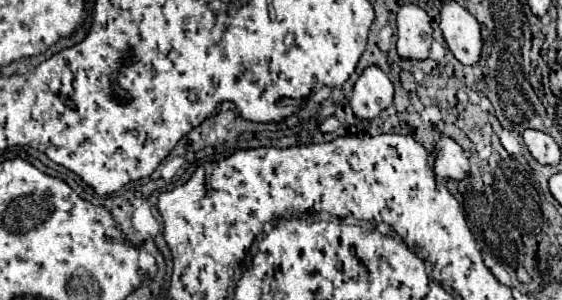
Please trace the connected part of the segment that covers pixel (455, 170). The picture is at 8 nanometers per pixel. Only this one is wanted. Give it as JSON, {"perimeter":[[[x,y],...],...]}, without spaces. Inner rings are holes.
{"perimeter":[[[441,138],[435,146],[435,174],[451,180],[463,180],[469,174],[469,160],[463,148],[451,140]]]}

